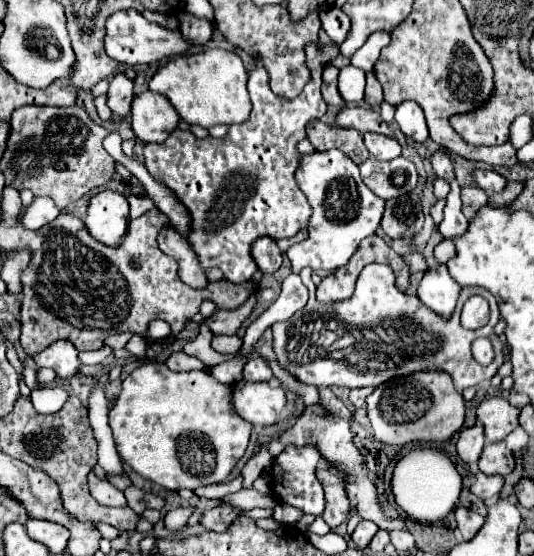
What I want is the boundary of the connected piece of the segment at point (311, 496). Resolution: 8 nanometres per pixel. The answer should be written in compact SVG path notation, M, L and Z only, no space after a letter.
M287 445L287 449L283 449L283 453L279 453L271 465L273 495L283 503L299 507L307 515L321 515L325 509L325 499L323 499L323 487L315 477L315 467L317 467L319 459L321 459L321 453L315 447Z

